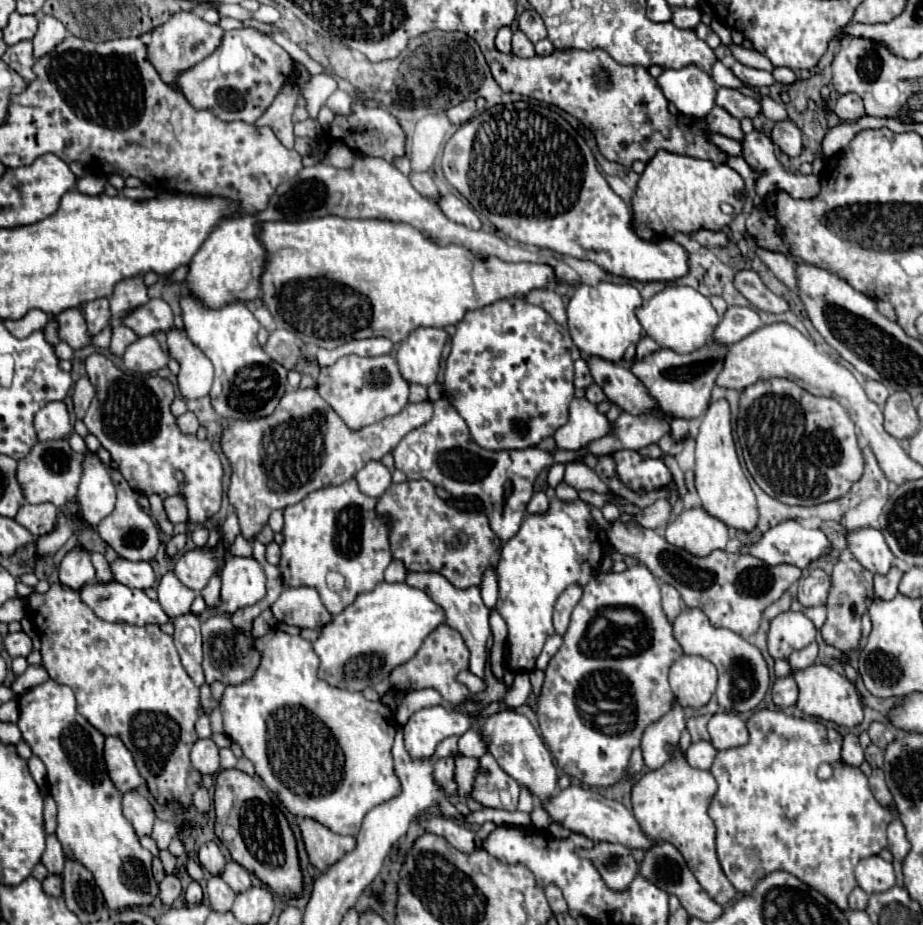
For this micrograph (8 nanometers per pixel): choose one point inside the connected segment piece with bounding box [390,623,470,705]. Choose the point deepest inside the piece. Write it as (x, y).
(443, 655)

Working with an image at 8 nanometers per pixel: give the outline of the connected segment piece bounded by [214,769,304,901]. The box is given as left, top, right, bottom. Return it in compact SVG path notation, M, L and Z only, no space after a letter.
M238 769L220 771L214 789L216 825L222 825L222 829L232 827L238 831L234 837L220 837L228 847L232 861L242 865L248 873L256 875L282 901L300 897L304 891L304 873L300 869L296 839L284 813L270 799L268 791L254 777Z

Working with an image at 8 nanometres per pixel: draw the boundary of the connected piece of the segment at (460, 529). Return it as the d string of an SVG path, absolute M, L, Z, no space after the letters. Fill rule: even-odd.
M408 479L392 483L390 489L378 497L378 517L388 517L388 537L392 559L402 561L406 571L442 573L454 587L480 587L486 569L496 569L500 559L502 539L494 535L482 511L460 509L448 505L436 495L436 489L426 479ZM452 531L452 533L446 533ZM464 533L468 537L456 537Z

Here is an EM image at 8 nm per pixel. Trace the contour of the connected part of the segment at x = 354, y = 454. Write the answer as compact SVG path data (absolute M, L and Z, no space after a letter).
M296 389L286 391L278 407L270 417L260 417L258 421L230 421L220 437L220 449L232 465L232 477L228 487L228 501L236 509L242 537L246 541L256 539L256 535L268 525L268 517L276 509L286 509L306 499L312 491L318 491L328 485L342 485L352 479L358 469L368 461L378 461L386 453L392 453L394 447L414 429L422 427L432 417L432 403L408 403L398 415L386 417L378 423L372 423L362 429L350 429L336 411L318 395L316 389Z

